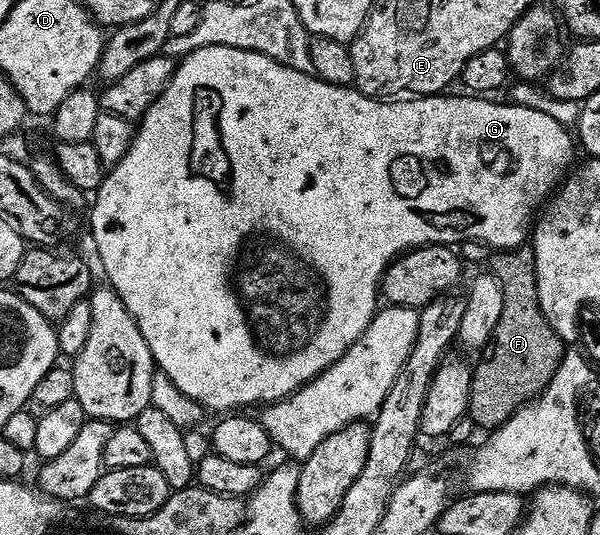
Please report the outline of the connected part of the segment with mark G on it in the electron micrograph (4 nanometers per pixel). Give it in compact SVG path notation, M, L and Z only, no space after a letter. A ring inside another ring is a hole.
M214 46L214 47L204 47L204 48L203 48L203 49L202 49L202 50L196 50L196 52L194 52L194 53L192 53L192 54L189 54L189 55L188 55L188 56L186 56L186 57L184 57L184 58L182 58L182 59L181 59L181 61L180 61L180 64L179 64L179 65L178 65L178 66L177 66L177 68L175 68L175 70L174 70L174 77L173 77L173 78L172 78L172 79L171 79L171 81L170 81L170 86L168 86L168 88L167 88L167 89L166 89L166 90L165 90L165 91L164 91L164 95L160 95L160 99L156 99L156 103L155 103L155 104L154 104L154 105L153 105L153 106L152 106L152 107L151 107L151 109L150 109L150 110L149 110L149 111L148 111L148 115L147 115L147 116L146 116L146 117L145 117L145 119L144 119L144 120L142 120L142 122L140 122L140 124L139 124L139 125L138 125L138 126L137 126L137 129L136 129L136 132L135 132L135 135L134 135L134 142L133 142L133 143L132 143L132 147L131 147L131 148L130 148L130 150L129 150L129 151L128 151L128 155L124 155L124 159L123 159L123 160L122 160L122 162L121 162L121 163L120 163L120 164L119 164L119 165L117 165L117 166L116 166L116 168L115 168L115 169L111 169L111 170L109 170L109 172L107 172L107 173L106 173L106 174L105 174L105 176L103 176L103 178L102 178L102 185L101 185L101 186L100 186L100 187L99 187L99 188L98 188L98 191L97 191L97 194L96 194L96 196L95 196L95 197L94 197L94 198L93 198L93 201L92 201L92 209L93 209L93 205L94 205L94 214L92 214L92 215L91 215L91 217L90 217L90 229L91 229L91 231L92 231L92 232L94 232L94 245L95 245L95 247L96 247L96 248L98 248L98 257L99 257L99 259L100 259L100 260L102 260L102 269L103 269L103 271L104 271L104 272L106 272L106 277L107 277L107 279L108 279L108 280L110 280L110 281L107 281L107 282L108 282L108 285L109 285L109 288L111 288L111 289L114 289L114 290L115 290L115 291L117 291L117 292L118 292L118 294L119 294L119 295L120 295L120 299L121 299L121 300L122 300L122 301L123 301L123 302L124 302L124 304L125 304L125 305L126 305L126 306L127 306L127 307L128 307L128 311L129 311L129 312L130 312L130 313L131 313L131 314L132 314L132 316L134 316L134 318L135 318L135 319L136 319L136 323L137 323L137 324L138 324L138 326L139 326L139 327L140 327L140 331L141 331L141 332L142 332L142 334L143 334L143 335L144 335L144 339L145 339L145 340L146 340L146 342L147 342L147 343L148 343L148 347L149 347L149 348L150 348L150 350L151 350L151 351L152 351L152 355L153 355L153 356L154 356L154 363L155 363L155 366L157 366L157 368L158 368L158 369L159 369L159 370L161 370L161 372L163 372L163 373L166 373L166 374L167 374L167 375L168 375L168 379L172 379L172 383L176 383L176 387L180 387L180 391L184 391L184 395L188 395L188 399L192 399L192 400L193 400L193 401L195 401L195 402L196 402L196 403L200 403L200 404L201 404L201 405L202 405L202 407L203 407L203 410L206 410L206 411L210 411L210 409L215 409L215 411L216 411L216 412L218 412L218 415L222 415L222 414L225 414L225 413L226 413L226 412L227 412L227 411L246 411L246 410L249 410L249 409L246 409L246 408L248 408L248 407L249 407L249 405L258 405L258 406L257 406L257 407L265 407L265 406L267 406L267 405L269 405L269 404L271 404L271 403L273 403L273 402L276 402L276 401L285 401L285 400L286 400L286 398L288 398L288 397L291 397L291 396L292 396L292 394L293 394L293 393L296 393L296 392L298 392L298 390L299 390L299 389L303 389L303 387L305 387L305 385L307 385L307 384L308 384L308 383L312 383L312 382L313 382L313 381L315 381L315 379L317 379L317 377L319 377L319 376L320 376L320 374L322 374L322 373L323 373L323 372L324 372L324 371L328 371L328 369L329 369L329 368L330 368L330 367L332 367L332 366L333 366L333 365L334 365L334 364L335 364L335 363L337 363L337 361L339 361L339 360L340 360L340 359L344 359L344 355L345 355L345 354L346 354L346 352L347 352L347 351L349 351L349 350L350 350L350 348L351 348L351 347L352 347L352 343L356 343L356 339L360 339L360 335L364 335L364 331L368 331L368 327L369 327L369 326L370 326L370 324L371 324L371 323L372 323L372 319L373 319L373 318L374 318L374 316L376 316L376 314L377 314L377 313L378 313L378 311L379 311L379 308L380 308L380 290L381 290L381 288L382 288L382 277L383 277L383 275L385 275L385 274L386 274L386 270L387 270L387 269L389 269L389 268L390 268L390 266L391 266L391 265L393 265L393 264L394 264L394 262L395 262L395 261L397 261L397 260L398 260L398 258L399 258L399 257L401 257L401 256L403 256L403 255L405 255L405 254L407 254L407 253L409 253L409 252L410 252L410 250L412 250L412 249L420 249L420 248L422 248L422 246L424 246L424 245L444 245L444 246L447 246L447 247L461 247L461 246L462 246L462 244L464 244L464 243L465 243L465 242L466 242L466 241L483 241L483 242L484 242L484 243L485 243L485 245L488 245L488 246L490 246L490 248L491 248L491 250L494 250L494 251L505 251L505 250L508 250L508 249L521 249L521 248L523 248L523 246L525 246L525 245L526 245L526 244L527 244L527 241L528 241L528 238L529 238L529 237L530 237L530 236L531 236L531 233L532 233L532 226L533 226L533 225L534 225L534 224L535 224L535 221L536 221L536 218L537 218L537 217L538 217L538 216L539 216L539 213L540 213L540 210L541 210L541 209L542 209L542 208L543 208L543 206L545 206L545 205L546 205L546 204L547 204L547 201L548 201L548 198L549 198L549 197L550 197L550 196L551 196L551 194L553 194L553 193L554 193L554 192L555 192L555 190L557 190L557 189L558 189L558 188L559 188L559 186L561 186L561 184L562 184L562 182L563 182L563 180L564 180L564 178L565 178L565 177L566 177L566 176L567 176L567 174L569 174L569 173L570 173L570 172L571 172L571 169L572 169L572 166L573 166L573 165L574 165L574 164L575 164L575 161L574 161L574 149L575 149L575 153L576 153L576 141L575 141L575 138L574 138L574 137L573 137L573 136L572 136L572 133L571 133L571 130L570 130L570 129L569 129L569 128L567 128L567 126L565 126L565 125L561 125L561 124L560 124L560 123L558 123L558 122L557 122L557 121L556 121L556 119L552 119L552 116L550 116L550 115L549 115L549 113L548 113L548 112L547 112L547 110L546 110L546 109L545 109L545 108L542 108L542 109L541 109L541 107L535 107L535 108L532 108L532 109L529 109L529 108L528 108L528 107L526 107L526 106L518 106L518 105L514 105L514 104L511 104L511 103L503 103L503 104L504 104L504 105L497 105L497 103L496 103L496 102L494 102L494 101L497 101L497 100L494 100L494 99L483 99L483 98L482 98L482 97L481 97L481 96L478 96L478 95L461 95L461 96L462 96L462 97L450 97L450 96L451 96L451 95L435 95L435 96L433 96L433 97L420 97L420 98L417 98L417 99L375 99L375 98L373 98L373 97L366 97L366 96L364 96L364 94L363 94L363 93L360 93L360 92L358 92L358 90L357 90L357 88L354 88L354 87L336 87L336 86L335 86L335 85L329 85L329 84L328 84L328 83L324 83L324 82L323 82L323 81L322 81L322 80L321 80L321 79L319 79L319 78L318 78L318 77L315 77L315 76L310 76L310 75L308 75L308 74L301 74L301 73L300 73L300 72L299 72L299 71L294 71L294 70L292 70L292 69L291 69L291 68L289 68L289 67L284 67L284 66L281 66L281 65L280 65L280 63L276 63L276 62L274 62L274 61L273 61L273 60L272 60L272 59L270 59L270 58L266 58L266 57L265 57L265 55L263 55L263 54L258 54L258 53L254 53L254 52L253 52L253 51L252 51L252 50L236 50L236 49L233 49L233 48L232 48L232 47L228 47L228 46Z

